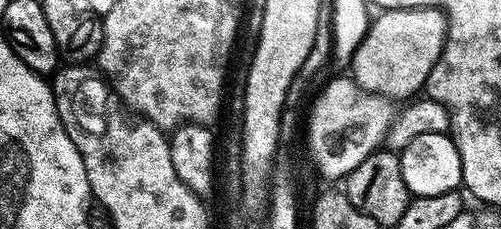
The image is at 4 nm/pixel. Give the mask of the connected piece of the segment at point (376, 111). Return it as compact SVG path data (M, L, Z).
M345 75L345 77L336 77L332 82L329 83L328 86L325 87L324 90L321 91L320 94L317 92L315 94L314 100L311 102L312 105L312 114L308 117L308 149L312 152L312 161L316 164L316 169L321 173L324 177L340 177L339 179L347 178L348 173L350 171L354 171L354 167L358 167L358 163L362 163L362 159L366 159L370 154L377 152L385 144L388 132L390 131L392 124L394 123L398 109L392 105L393 102L389 100L389 98L383 97L382 95L378 95L377 93L371 93L370 91L366 91L363 87L360 86L357 81L355 81L351 76Z

